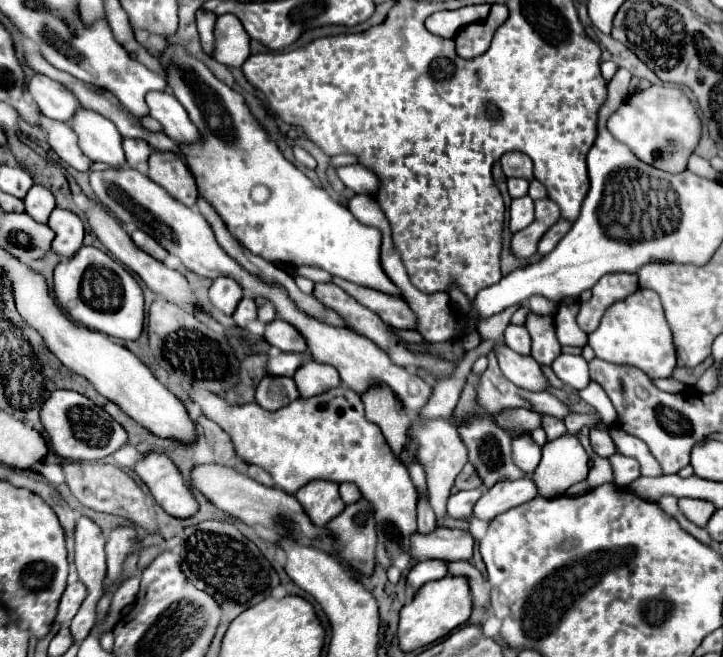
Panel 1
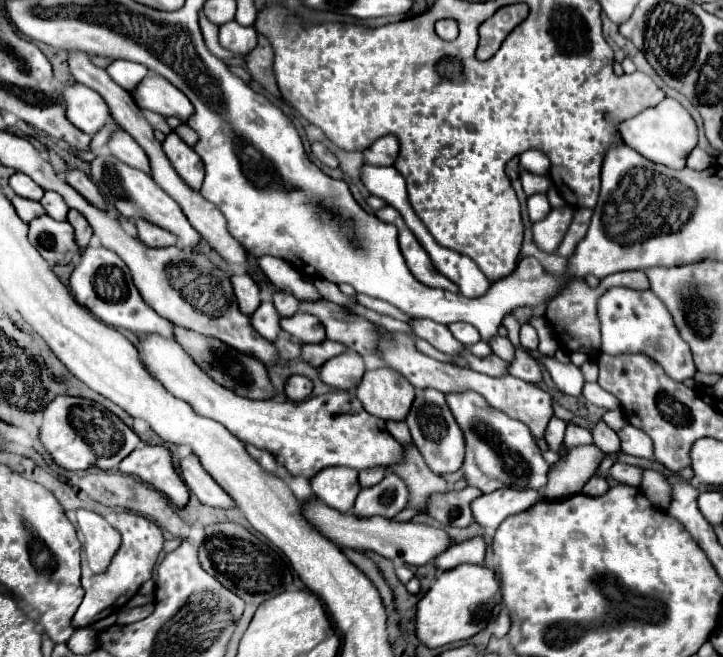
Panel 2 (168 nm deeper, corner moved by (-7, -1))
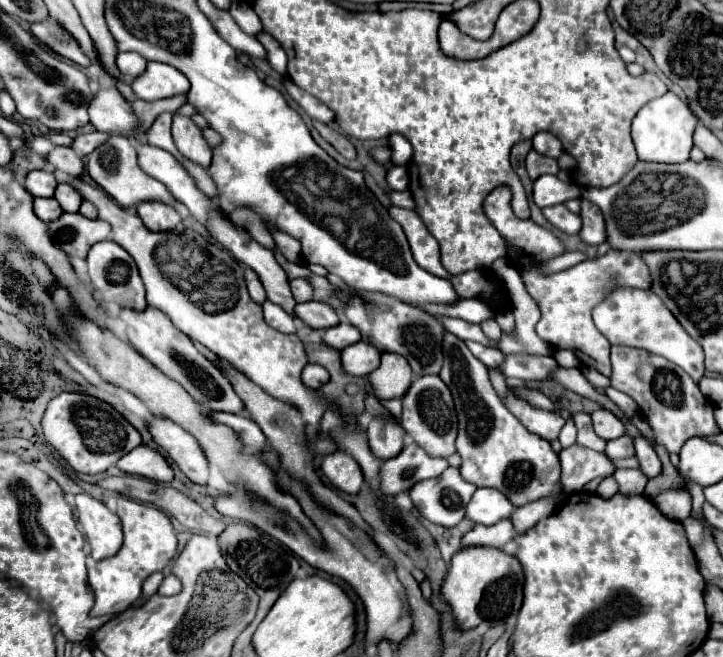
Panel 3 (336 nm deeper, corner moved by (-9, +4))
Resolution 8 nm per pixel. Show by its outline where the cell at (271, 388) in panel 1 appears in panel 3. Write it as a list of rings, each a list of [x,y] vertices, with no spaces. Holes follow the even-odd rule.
[[[306,365],[302,371],[302,383],[312,389],[320,389],[328,381],[328,371],[320,365]]]

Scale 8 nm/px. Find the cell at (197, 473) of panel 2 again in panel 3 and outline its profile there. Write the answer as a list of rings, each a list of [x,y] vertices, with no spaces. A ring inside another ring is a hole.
[[[156,417],[150,423],[150,433],[154,441],[168,453],[168,457],[178,465],[178,469],[196,485],[206,485],[208,461],[198,445],[198,441],[176,423]]]

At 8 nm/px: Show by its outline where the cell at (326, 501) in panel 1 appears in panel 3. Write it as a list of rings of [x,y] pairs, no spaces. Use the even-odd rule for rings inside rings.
[[[334,451],[326,455],[320,469],[336,489],[348,495],[358,495],[364,485],[364,473],[360,465],[346,451]]]

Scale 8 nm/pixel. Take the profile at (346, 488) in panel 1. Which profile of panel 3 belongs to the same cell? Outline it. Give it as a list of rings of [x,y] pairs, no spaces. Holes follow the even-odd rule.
[[[370,419],[368,427],[368,445],[370,451],[374,453],[374,457],[378,457],[380,461],[388,461],[392,457],[396,457],[396,453],[400,453],[400,449],[404,447],[404,429],[396,423],[384,423],[382,419]]]

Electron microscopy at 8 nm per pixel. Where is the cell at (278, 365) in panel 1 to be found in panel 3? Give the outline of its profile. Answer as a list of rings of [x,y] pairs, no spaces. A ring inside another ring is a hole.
[[[340,323],[340,325],[336,325],[336,327],[326,329],[326,331],[322,333],[322,341],[324,341],[328,347],[332,347],[332,349],[342,351],[344,347],[348,347],[348,345],[360,341],[360,331],[358,331],[354,325],[350,325],[350,323]]]

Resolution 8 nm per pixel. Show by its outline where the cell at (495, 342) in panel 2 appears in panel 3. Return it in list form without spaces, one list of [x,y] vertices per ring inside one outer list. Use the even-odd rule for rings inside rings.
[[[494,319],[482,321],[482,323],[480,323],[480,327],[482,327],[484,335],[486,335],[490,341],[500,341],[500,337],[502,337],[502,329],[498,327],[498,323],[496,323]]]

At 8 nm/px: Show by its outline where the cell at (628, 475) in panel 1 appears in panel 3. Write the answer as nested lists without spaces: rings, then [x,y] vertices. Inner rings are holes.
[[[582,445],[562,449],[560,463],[562,463],[562,487],[566,493],[580,493],[582,487],[592,479],[610,477],[616,471],[616,465],[604,453],[584,449]]]

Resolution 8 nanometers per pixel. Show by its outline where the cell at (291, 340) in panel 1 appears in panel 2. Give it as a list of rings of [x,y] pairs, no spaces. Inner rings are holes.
[[[296,312],[290,318],[282,318],[280,326],[292,334],[294,338],[298,338],[302,344],[318,344],[326,338],[324,326],[322,322],[312,316],[312,314],[304,314],[304,312]]]

